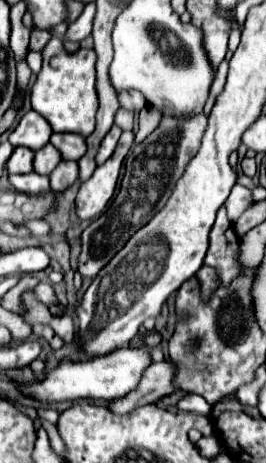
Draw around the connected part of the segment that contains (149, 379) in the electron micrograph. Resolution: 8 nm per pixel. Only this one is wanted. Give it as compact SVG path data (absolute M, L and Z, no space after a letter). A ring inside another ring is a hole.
M166 361L152 363L148 365L148 371L144 371L136 391L130 391L126 397L110 401L108 409L116 411L116 415L122 415L122 413L134 411L136 407L156 403L158 399L174 391L174 385L172 385L174 377L176 377L174 363L166 363Z

